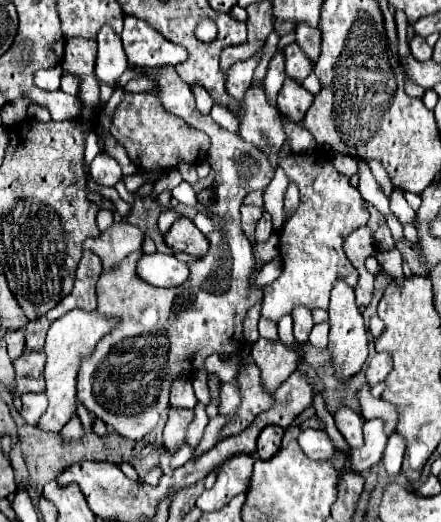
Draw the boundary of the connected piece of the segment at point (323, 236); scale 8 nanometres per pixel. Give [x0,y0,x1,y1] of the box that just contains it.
[261,154,369,322]

